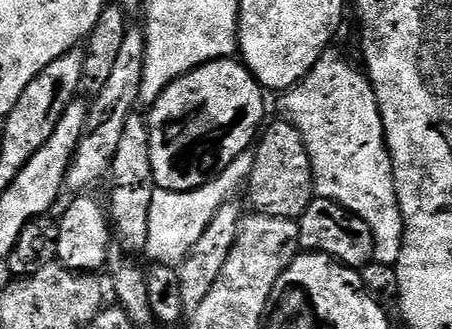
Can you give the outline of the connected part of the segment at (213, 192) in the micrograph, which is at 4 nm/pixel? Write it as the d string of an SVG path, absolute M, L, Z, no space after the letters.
M248 152L237 156L225 172L221 172L212 180L206 182L201 188L189 192L173 192L172 190L156 189L153 192L153 204L149 204L149 240L145 251L146 257L151 257L152 263L161 266L178 267L189 256L193 244L201 240L201 232L209 228L213 216L217 216L219 209L228 200L236 197L235 193L251 177L254 153Z

